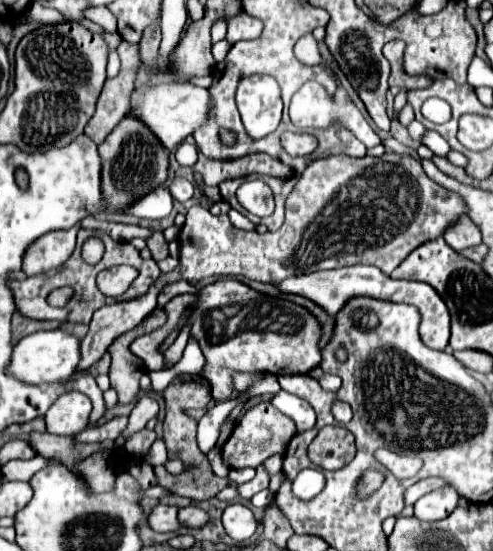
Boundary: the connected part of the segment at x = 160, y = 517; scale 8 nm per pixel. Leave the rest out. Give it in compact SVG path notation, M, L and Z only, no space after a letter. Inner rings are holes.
M160 503L150 511L146 519L148 519L148 525L158 533L180 533L182 531L178 523L178 507Z

